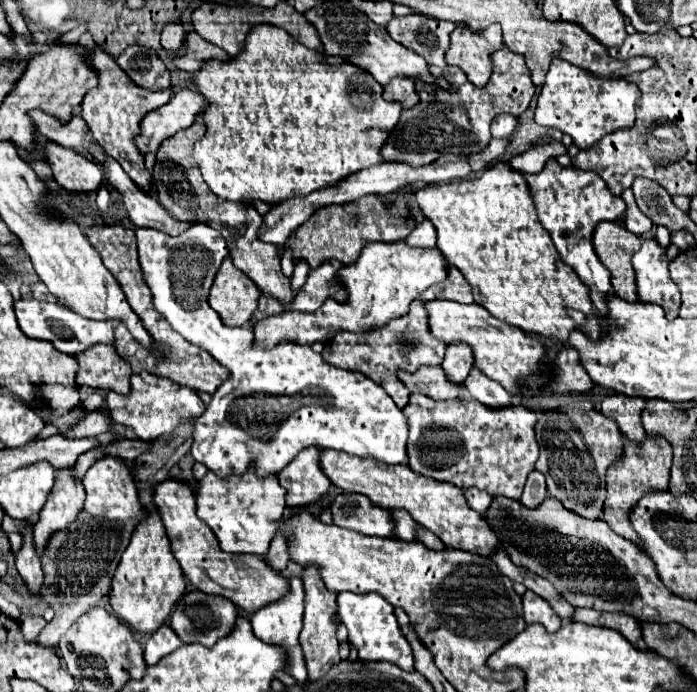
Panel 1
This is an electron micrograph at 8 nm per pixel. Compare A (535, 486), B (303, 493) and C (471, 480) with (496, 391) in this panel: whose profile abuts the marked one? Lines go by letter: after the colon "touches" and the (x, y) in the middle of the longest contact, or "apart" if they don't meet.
A: apart
B: apart
C: touches (491, 406)

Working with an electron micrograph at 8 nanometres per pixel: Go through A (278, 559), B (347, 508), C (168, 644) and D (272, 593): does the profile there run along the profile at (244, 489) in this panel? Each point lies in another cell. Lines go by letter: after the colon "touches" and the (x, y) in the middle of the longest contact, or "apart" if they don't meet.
A: touches (270, 543)
B: apart
C: apart
D: touches (215, 535)

